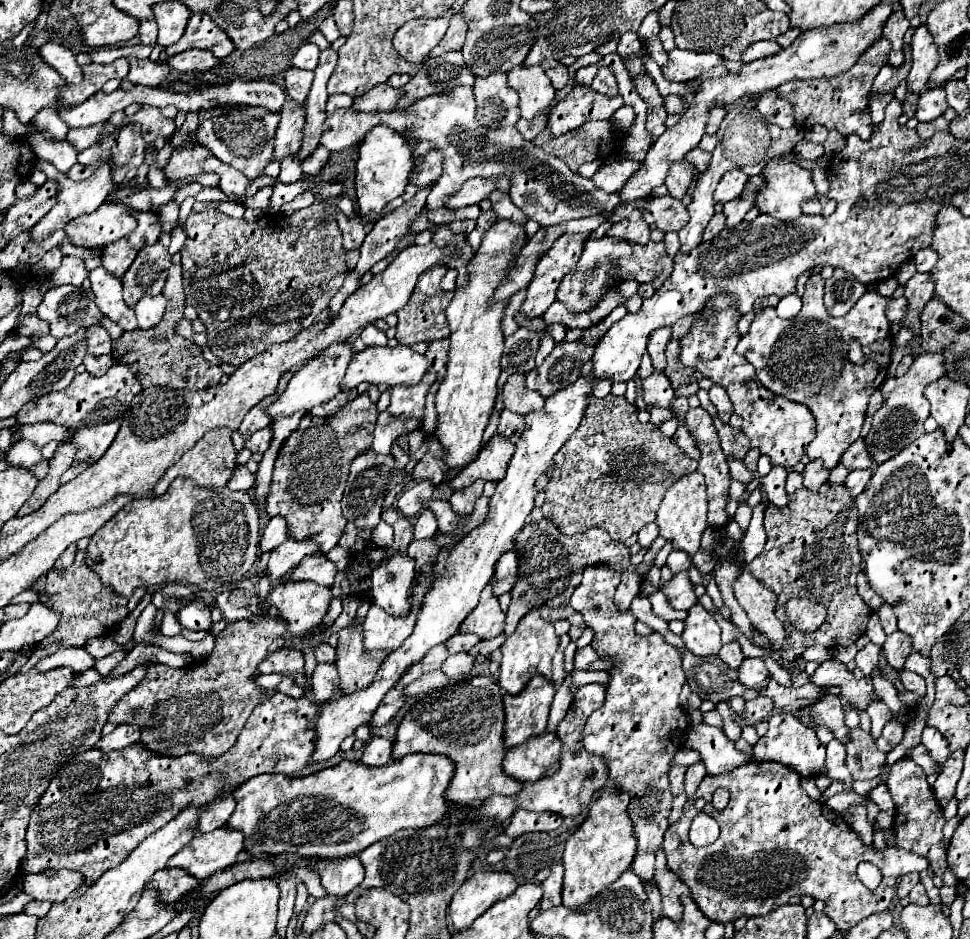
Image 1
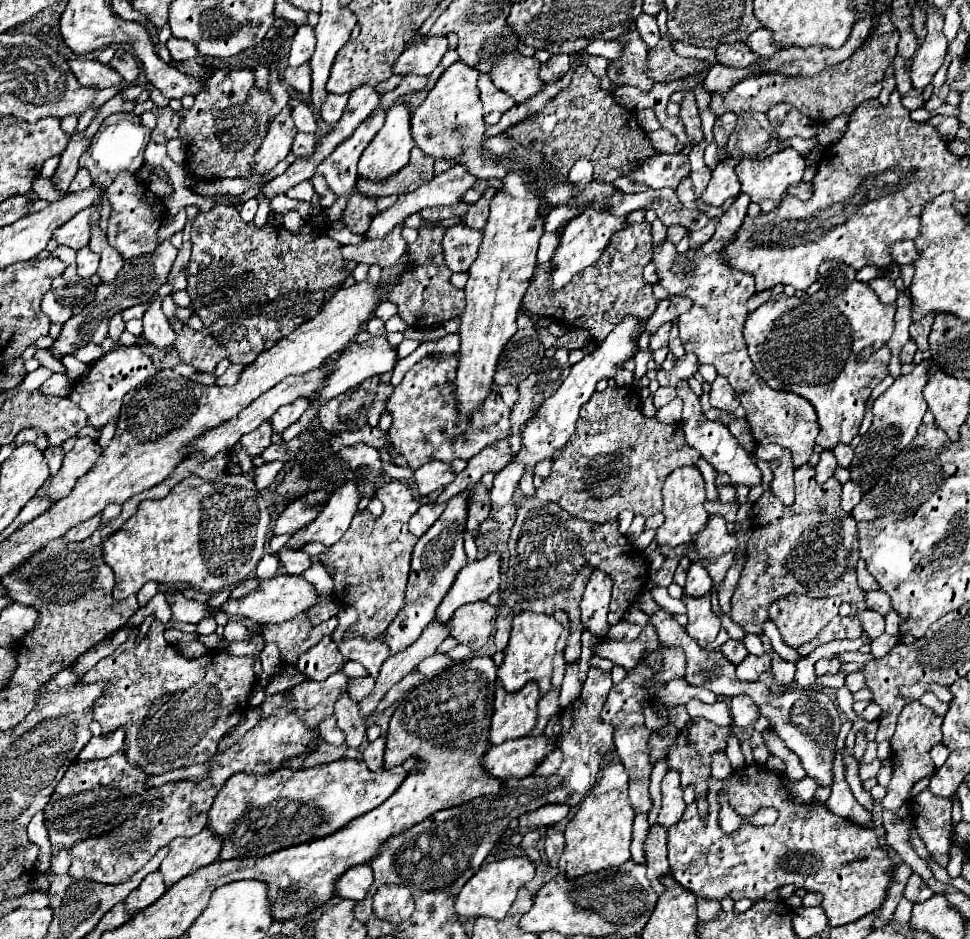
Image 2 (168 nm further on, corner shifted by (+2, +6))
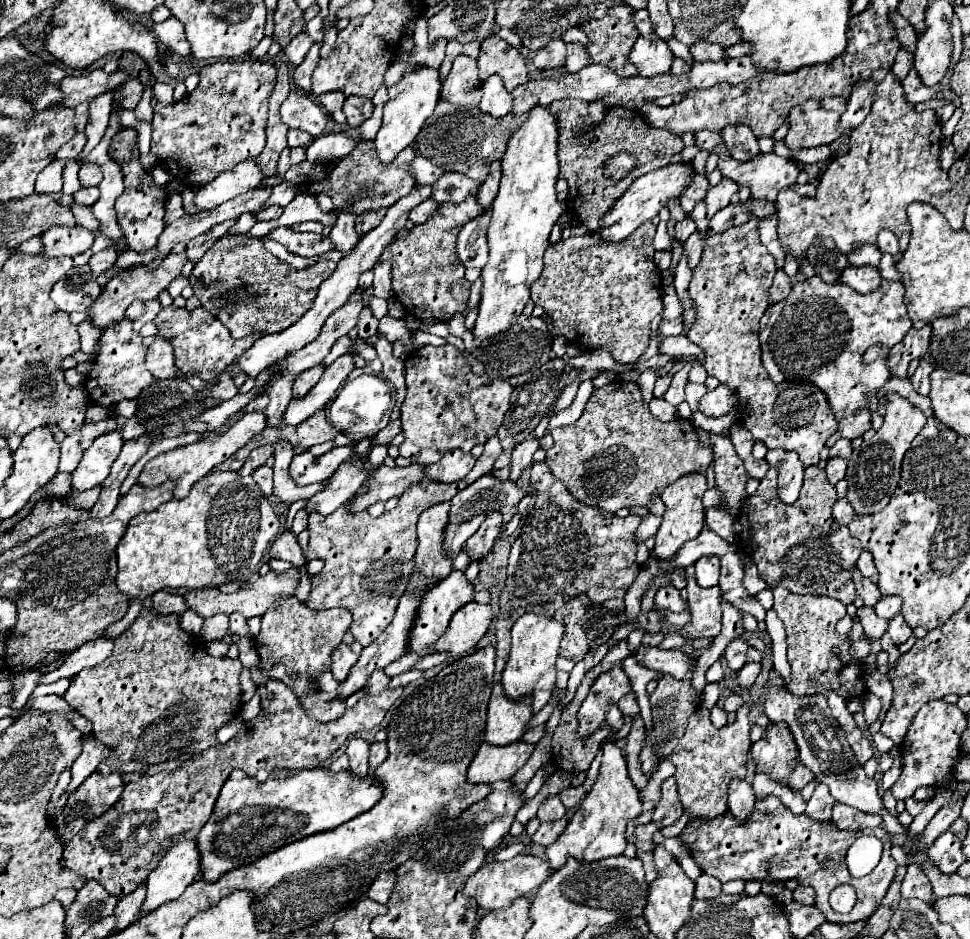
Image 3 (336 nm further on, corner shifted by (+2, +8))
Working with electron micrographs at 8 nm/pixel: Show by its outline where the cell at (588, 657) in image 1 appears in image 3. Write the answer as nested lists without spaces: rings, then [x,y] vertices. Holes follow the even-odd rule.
[[[639,645],[633,653],[639,665],[657,671],[659,675],[671,675],[673,679],[685,679],[693,671],[695,663],[691,663],[679,649],[665,651],[653,645]]]

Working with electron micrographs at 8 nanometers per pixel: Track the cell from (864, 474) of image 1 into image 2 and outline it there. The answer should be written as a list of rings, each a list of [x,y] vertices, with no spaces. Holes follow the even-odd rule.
[[[847,481],[843,485],[843,491],[841,491],[841,509],[845,513],[851,513],[851,509],[861,501],[861,489],[853,483],[853,481]]]

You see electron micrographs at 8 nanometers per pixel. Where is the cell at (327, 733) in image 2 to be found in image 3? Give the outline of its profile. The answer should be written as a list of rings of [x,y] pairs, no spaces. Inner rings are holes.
[[[295,597],[281,599],[277,607],[269,609],[261,617],[261,631],[255,637],[255,647],[259,653],[259,669],[251,673],[251,679],[257,685],[263,685],[267,679],[279,679],[287,687],[295,691],[301,699],[305,713],[321,723],[337,721],[345,713],[345,705],[341,701],[319,701],[315,699],[317,685],[313,681],[313,673],[329,671],[329,655],[341,643],[343,635],[351,625],[351,613],[347,609],[327,609],[313,611]]]

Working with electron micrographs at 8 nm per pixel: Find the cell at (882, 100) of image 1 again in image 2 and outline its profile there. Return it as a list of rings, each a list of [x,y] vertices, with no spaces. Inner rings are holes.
[[[889,67],[889,71],[885,71],[885,79],[883,79],[883,89],[879,93],[879,101],[881,105],[885,105],[889,101],[889,95],[895,91],[895,73],[893,67]]]

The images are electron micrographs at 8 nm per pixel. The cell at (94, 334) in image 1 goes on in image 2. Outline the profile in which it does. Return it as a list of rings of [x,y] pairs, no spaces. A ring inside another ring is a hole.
[[[115,315],[115,317],[109,321],[109,337],[117,341],[123,331],[125,331],[125,319],[123,319],[121,315]]]

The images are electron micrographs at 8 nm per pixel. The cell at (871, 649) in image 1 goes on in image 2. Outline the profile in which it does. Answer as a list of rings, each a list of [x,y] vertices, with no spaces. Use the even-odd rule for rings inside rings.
[[[883,633],[879,639],[875,639],[875,641],[871,643],[871,653],[873,653],[877,659],[879,659],[879,657],[885,657],[897,643],[899,643],[899,637],[893,637],[893,635]]]

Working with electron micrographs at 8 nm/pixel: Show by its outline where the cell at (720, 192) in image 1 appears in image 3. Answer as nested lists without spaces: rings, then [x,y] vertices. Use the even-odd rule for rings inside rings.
[[[725,177],[719,181],[719,185],[711,187],[711,189],[707,191],[707,195],[705,195],[707,217],[713,217],[719,209],[727,207],[729,201],[731,201],[731,197],[733,197],[733,193],[737,193],[737,191],[739,191],[737,183],[735,183],[735,181],[729,181],[729,179],[725,179]]]

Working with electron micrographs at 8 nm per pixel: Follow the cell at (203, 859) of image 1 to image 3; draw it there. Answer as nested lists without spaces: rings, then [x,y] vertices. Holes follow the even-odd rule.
[[[179,841],[173,845],[157,869],[147,879],[147,899],[143,903],[143,913],[157,909],[159,905],[181,897],[185,887],[201,875],[199,853],[195,841]]]

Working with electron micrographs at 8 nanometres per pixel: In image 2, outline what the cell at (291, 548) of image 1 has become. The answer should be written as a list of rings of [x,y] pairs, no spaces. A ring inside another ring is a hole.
[[[345,481],[341,487],[337,487],[333,491],[323,513],[311,525],[293,533],[293,537],[289,539],[287,545],[291,549],[301,549],[307,543],[319,541],[325,547],[331,547],[349,529],[351,519],[357,513],[357,505],[361,499],[363,499],[363,495],[357,491],[357,485],[351,481]]]

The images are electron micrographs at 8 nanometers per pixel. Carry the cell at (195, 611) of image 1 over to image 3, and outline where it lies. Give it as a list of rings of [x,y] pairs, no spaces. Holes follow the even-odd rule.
[[[157,591],[153,595],[153,607],[159,613],[177,613],[177,615],[181,615],[183,611],[187,611],[185,599],[181,595],[173,595],[169,591]]]

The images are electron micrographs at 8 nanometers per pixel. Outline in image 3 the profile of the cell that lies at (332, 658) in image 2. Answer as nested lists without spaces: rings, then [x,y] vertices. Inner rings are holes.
[[[345,643],[337,645],[337,649],[333,649],[333,657],[331,657],[331,673],[337,681],[343,681],[349,673],[349,669],[353,667],[353,663],[357,663],[357,657]]]

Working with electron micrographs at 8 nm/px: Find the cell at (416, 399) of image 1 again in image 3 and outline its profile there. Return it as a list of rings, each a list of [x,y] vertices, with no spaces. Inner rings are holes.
[[[425,345],[413,353],[409,353],[405,361],[405,383],[407,383],[407,395],[401,403],[401,431],[405,435],[405,441],[399,445],[399,455],[411,459],[413,463],[437,463],[447,451],[461,449],[469,453],[475,445],[485,443],[489,437],[497,433],[497,429],[503,423],[503,417],[507,409],[511,407],[511,385],[505,385],[501,379],[482,376],[484,383],[471,385],[471,366],[466,358],[457,351],[453,345]]]

